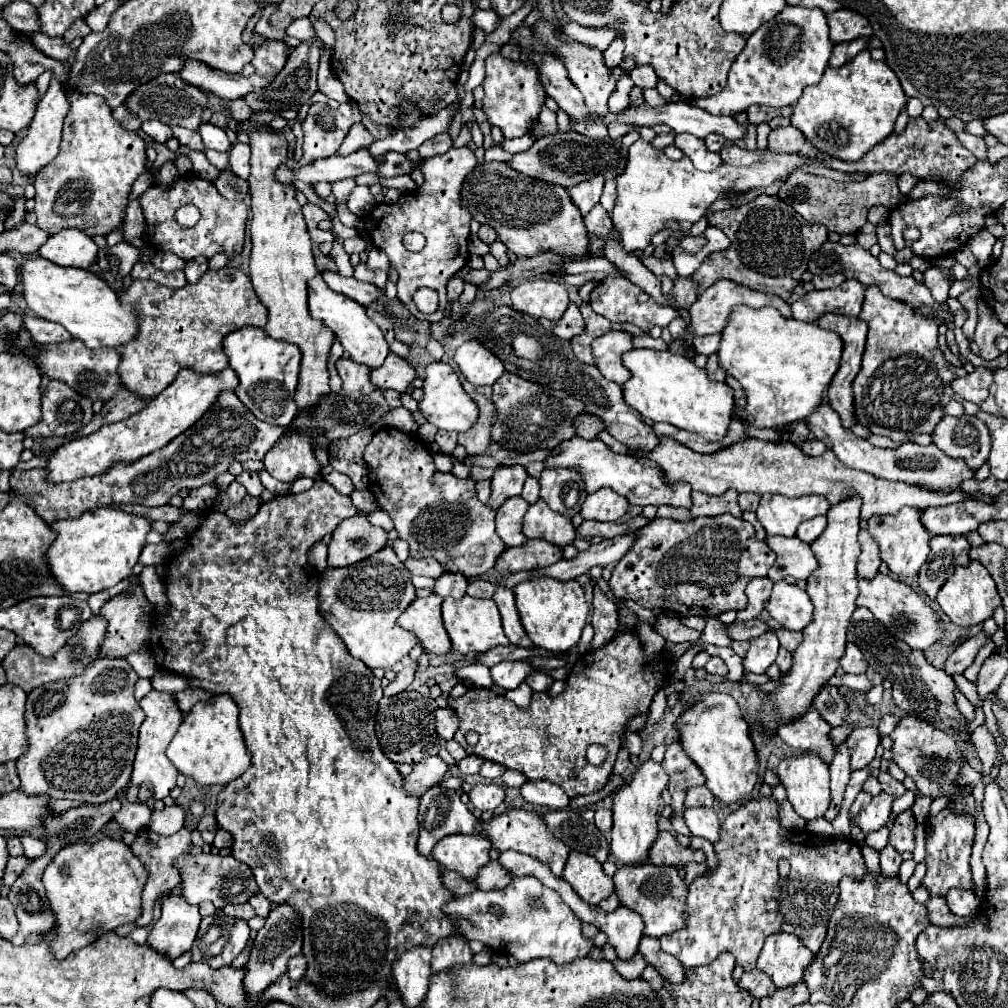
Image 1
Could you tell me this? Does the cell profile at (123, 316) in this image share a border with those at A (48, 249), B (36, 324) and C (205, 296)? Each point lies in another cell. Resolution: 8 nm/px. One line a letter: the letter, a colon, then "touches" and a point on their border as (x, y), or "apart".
A: touches (60, 264)
B: touches (53, 322)
C: touches (139, 321)

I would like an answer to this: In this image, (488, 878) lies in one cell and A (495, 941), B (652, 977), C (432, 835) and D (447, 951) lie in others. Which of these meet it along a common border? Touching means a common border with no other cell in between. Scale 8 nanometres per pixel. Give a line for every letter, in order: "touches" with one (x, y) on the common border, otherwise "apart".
A: touches (496, 889)
B: apart
C: apart
D: apart

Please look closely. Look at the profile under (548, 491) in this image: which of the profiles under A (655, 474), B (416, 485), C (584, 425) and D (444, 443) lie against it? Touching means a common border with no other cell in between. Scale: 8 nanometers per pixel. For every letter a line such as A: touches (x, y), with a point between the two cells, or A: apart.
A: touches (571, 469)
B: apart
C: apart
D: apart

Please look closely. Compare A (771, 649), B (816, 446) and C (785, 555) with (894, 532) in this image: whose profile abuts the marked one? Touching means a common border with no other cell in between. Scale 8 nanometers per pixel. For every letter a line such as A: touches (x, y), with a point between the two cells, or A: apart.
A: apart
B: apart
C: apart

